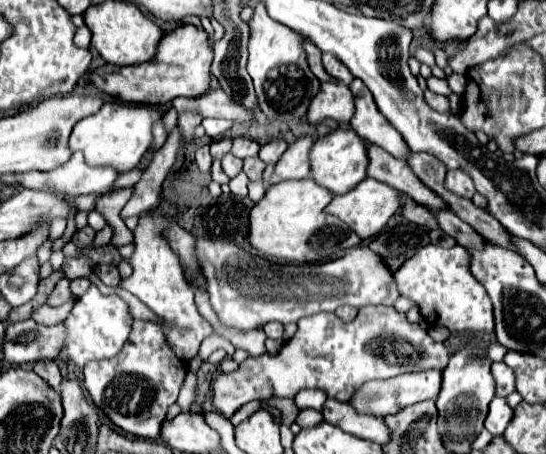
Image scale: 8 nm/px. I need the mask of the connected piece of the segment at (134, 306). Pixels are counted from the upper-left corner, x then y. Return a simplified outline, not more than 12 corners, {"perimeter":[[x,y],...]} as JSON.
{"perimeter":[[117,287],[136,320],[158,322],[156,315],[136,296]]}

